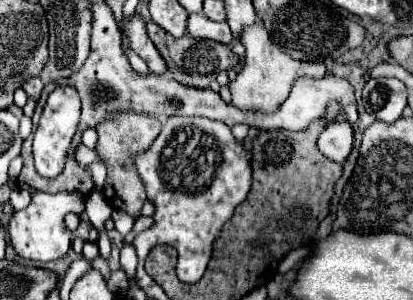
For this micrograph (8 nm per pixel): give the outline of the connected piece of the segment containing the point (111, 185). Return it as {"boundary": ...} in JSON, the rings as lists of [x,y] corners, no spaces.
{"boundary":[[[117,114],[115,118],[103,122],[97,126],[99,134],[99,144],[97,144],[97,154],[105,160],[107,164],[107,180],[105,180],[105,198],[111,208],[125,210],[131,218],[141,216],[141,206],[147,200],[143,180],[135,168],[135,158],[137,154],[145,152],[153,140],[161,132],[161,122],[155,118],[143,118],[143,114]]]}

